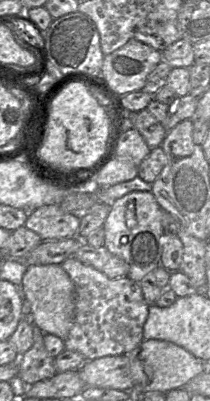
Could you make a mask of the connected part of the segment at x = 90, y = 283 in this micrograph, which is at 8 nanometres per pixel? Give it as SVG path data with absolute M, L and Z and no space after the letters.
M74 257L64 260L61 266L72 280L75 291L74 321L64 340L65 350L81 353L86 360L127 355L133 351L144 340L143 327L149 309L140 284L128 277L110 279Z

